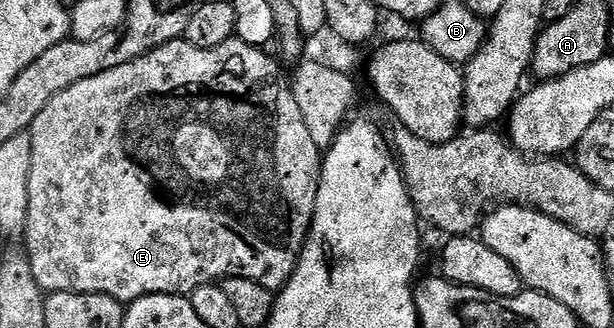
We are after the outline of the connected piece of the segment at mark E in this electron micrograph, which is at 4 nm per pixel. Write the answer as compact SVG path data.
M236 36L219 44L219 48L206 50L184 40L168 42L139 56L139 60L131 60L131 64L119 64L111 72L99 72L99 76L71 84L35 116L27 131L31 136L31 176L27 180L29 207L23 250L42 291L106 294L128 304L148 294L188 296L195 288L212 286L222 278L255 280L255 284L263 284L263 288L274 292L280 292L289 283L313 223L323 150L307 132L290 85L281 79L278 59L268 58L265 53L262 47L240 42Z

